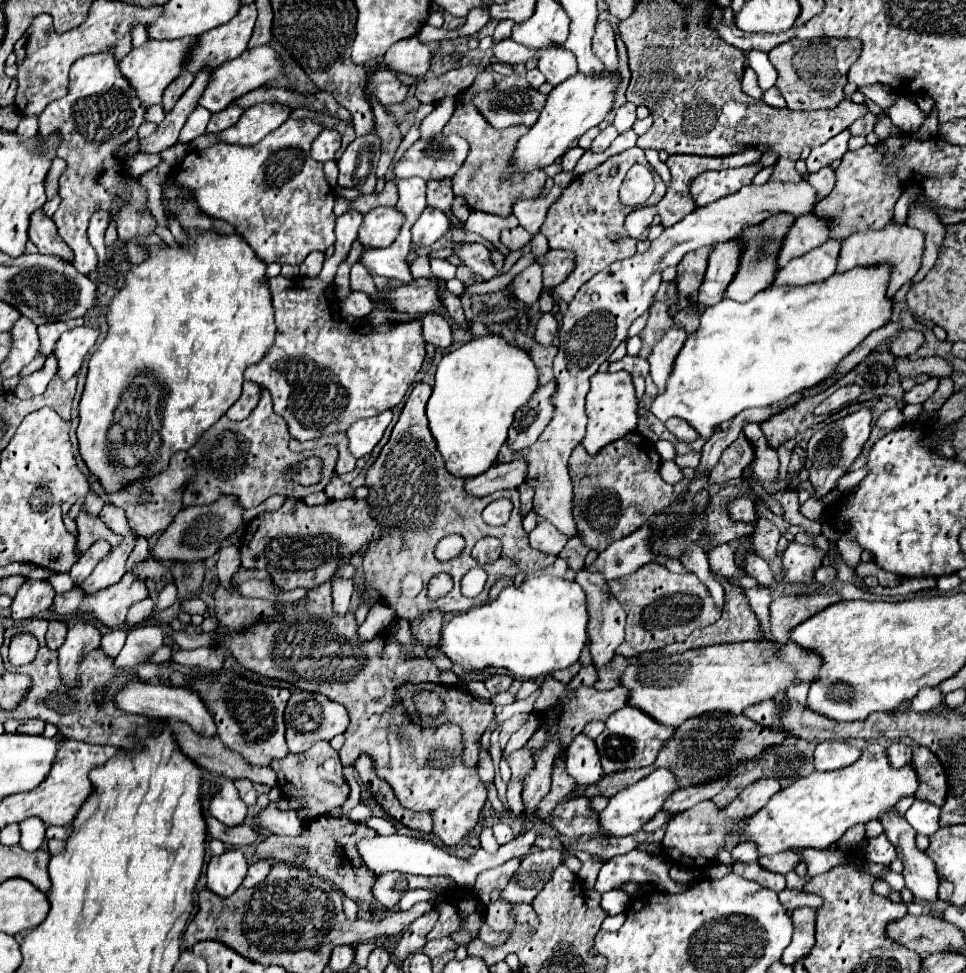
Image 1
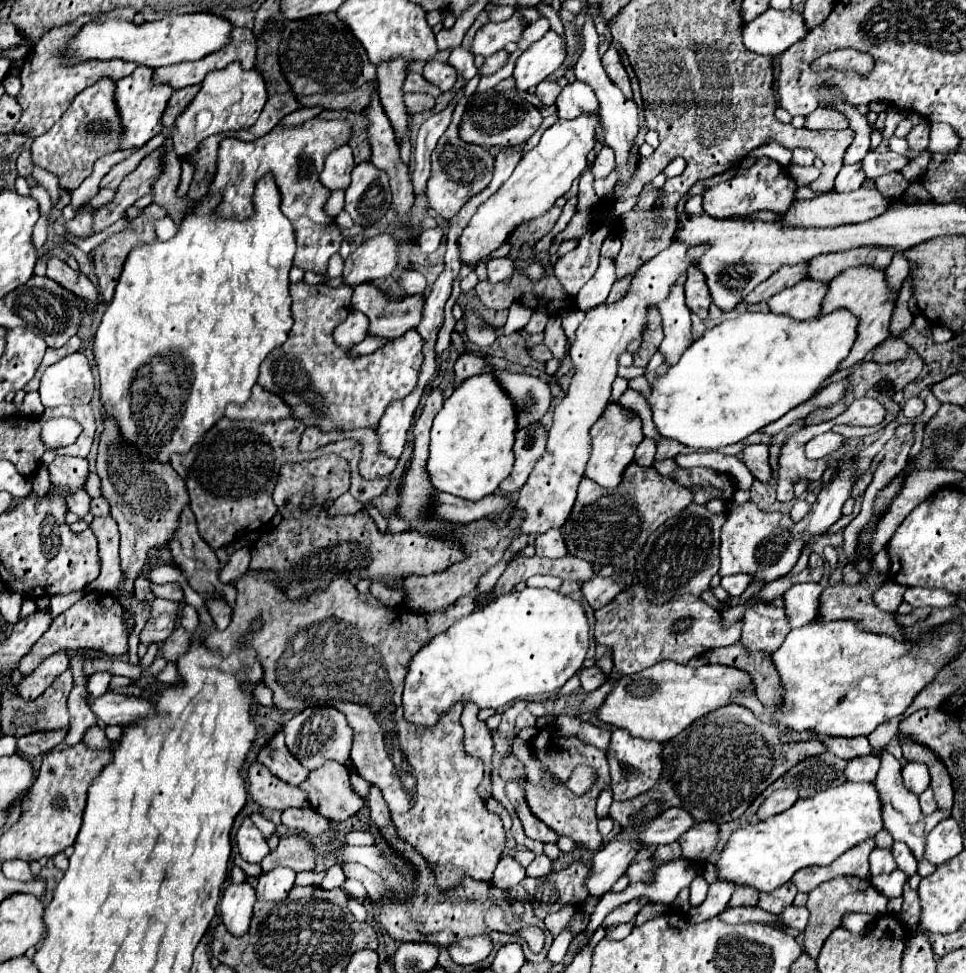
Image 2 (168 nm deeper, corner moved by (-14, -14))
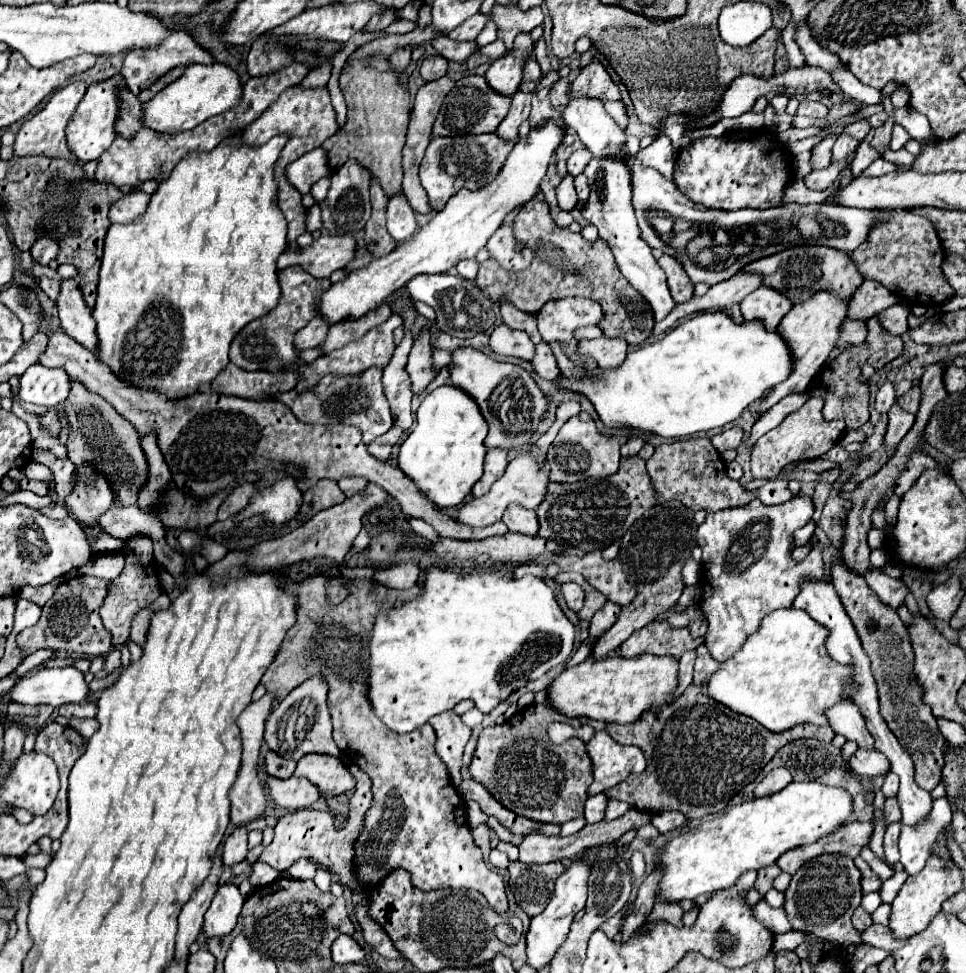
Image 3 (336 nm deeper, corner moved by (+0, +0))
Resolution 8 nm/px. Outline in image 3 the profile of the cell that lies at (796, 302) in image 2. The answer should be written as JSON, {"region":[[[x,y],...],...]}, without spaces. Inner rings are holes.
{"region":[[[759,286],[755,292],[743,298],[739,308],[741,308],[743,320],[747,322],[759,320],[763,322],[765,330],[773,332],[781,322],[781,318],[789,312],[791,304],[789,300],[785,300],[785,296],[781,296],[779,292],[773,292],[773,288]]]}

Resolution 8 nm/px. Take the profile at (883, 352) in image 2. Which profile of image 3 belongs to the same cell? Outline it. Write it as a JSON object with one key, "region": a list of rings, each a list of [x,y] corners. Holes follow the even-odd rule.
{"region":[[[843,320],[841,322],[841,334],[839,334],[835,346],[837,348],[849,348],[849,346],[855,346],[855,344],[865,342],[865,336],[867,336],[865,322],[859,322],[859,320]]]}

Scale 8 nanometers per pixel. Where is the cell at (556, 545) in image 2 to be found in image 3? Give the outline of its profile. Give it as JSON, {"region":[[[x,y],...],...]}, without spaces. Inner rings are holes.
{"region":[[[509,504],[509,508],[503,512],[501,520],[505,522],[505,526],[511,532],[521,532],[521,534],[527,534],[527,536],[535,536],[537,534],[535,510],[521,508],[519,504]]]}

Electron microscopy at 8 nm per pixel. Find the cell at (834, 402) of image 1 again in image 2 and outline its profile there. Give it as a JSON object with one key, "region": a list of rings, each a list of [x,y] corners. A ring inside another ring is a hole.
{"region":[[[839,418],[821,422],[817,426],[805,426],[799,432],[795,432],[791,438],[785,440],[783,450],[781,450],[781,470],[779,470],[779,486],[777,486],[777,500],[779,502],[791,502],[795,498],[793,486],[795,480],[807,478],[807,480],[819,480],[823,470],[827,468],[827,460],[809,460],[805,456],[805,444],[817,434],[829,432],[835,424],[839,424]]]}

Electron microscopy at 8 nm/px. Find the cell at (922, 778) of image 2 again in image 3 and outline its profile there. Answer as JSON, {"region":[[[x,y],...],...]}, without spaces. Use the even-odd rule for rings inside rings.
{"region":[[[889,772],[889,776],[885,776],[885,782],[881,786],[881,790],[885,792],[885,796],[897,796],[897,790],[899,790],[899,780],[897,780],[897,774],[895,772]]]}

